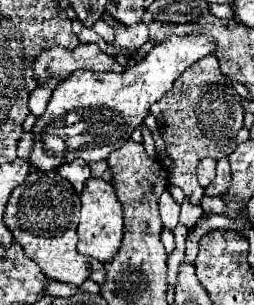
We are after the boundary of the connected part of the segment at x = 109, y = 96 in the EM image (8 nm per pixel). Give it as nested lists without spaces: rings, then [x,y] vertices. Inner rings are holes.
[[[211,34],[169,36],[123,74],[91,70],[73,72],[53,90],[43,116],[37,118],[33,126],[35,144],[27,162],[37,170],[49,172],[75,158],[83,158],[85,162],[105,160],[131,138],[131,132],[137,126],[143,124],[149,106],[171,90],[175,78],[203,56],[215,54],[215,48],[217,42]],[[59,136],[65,138],[67,144],[59,144]]]

